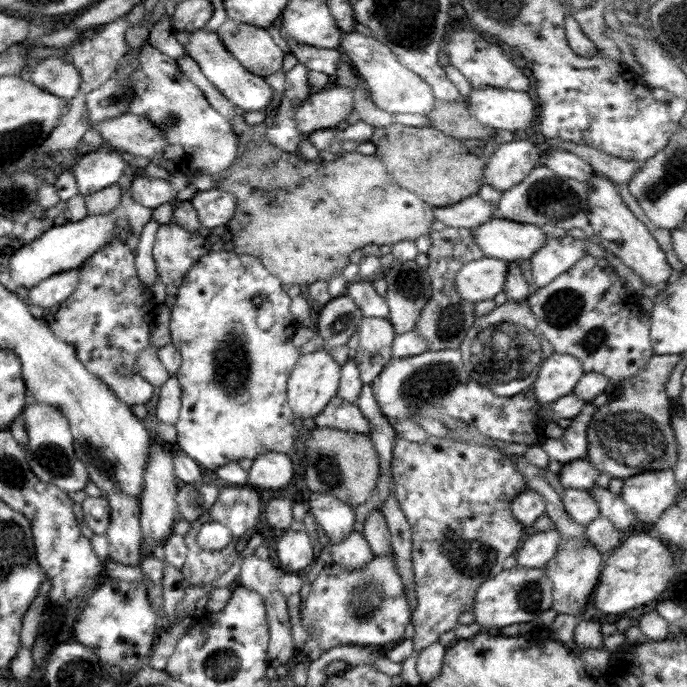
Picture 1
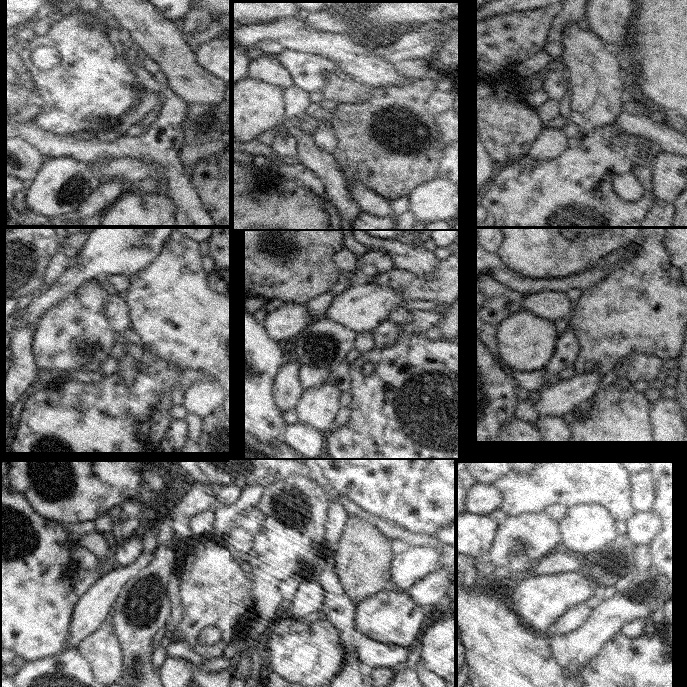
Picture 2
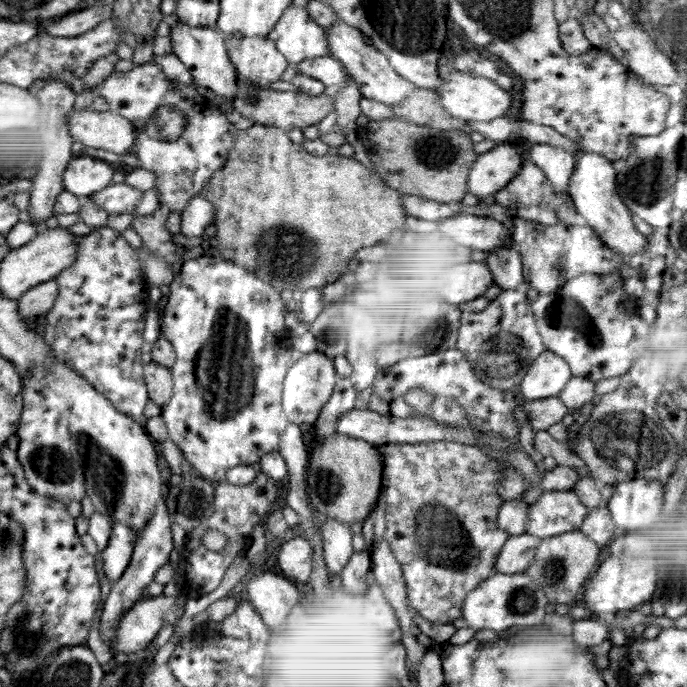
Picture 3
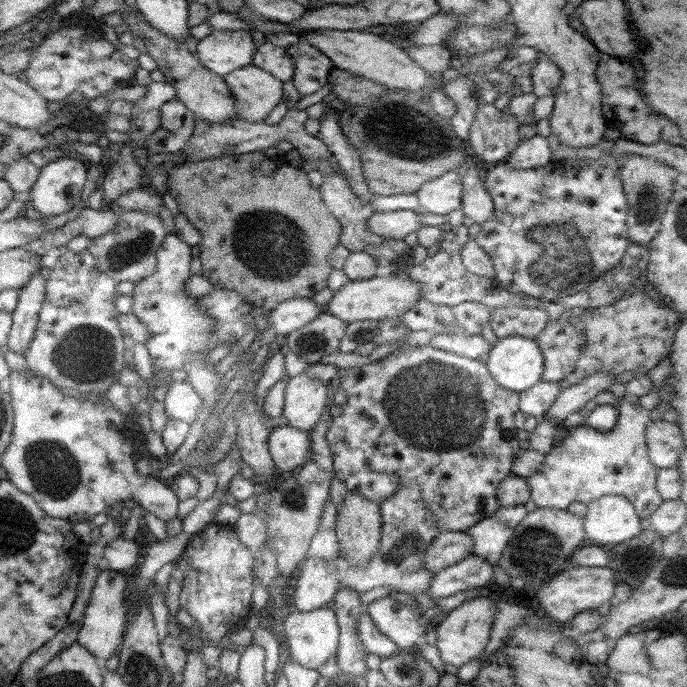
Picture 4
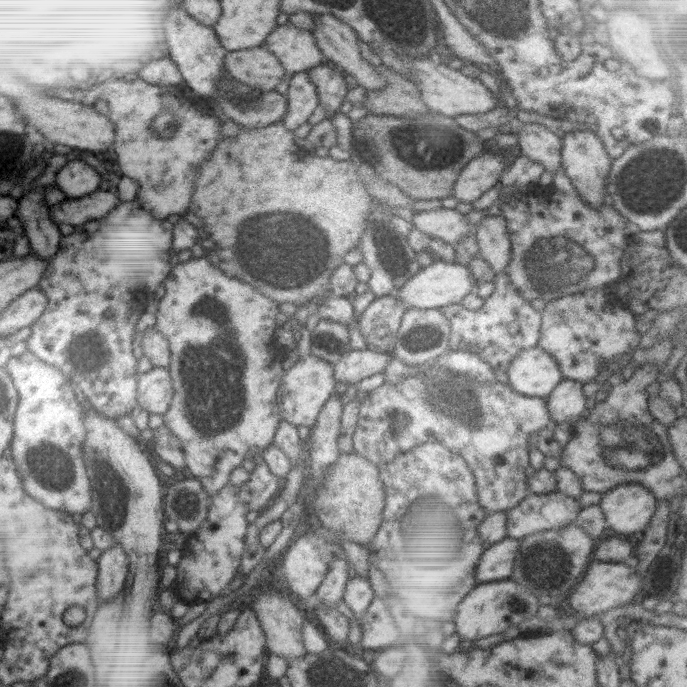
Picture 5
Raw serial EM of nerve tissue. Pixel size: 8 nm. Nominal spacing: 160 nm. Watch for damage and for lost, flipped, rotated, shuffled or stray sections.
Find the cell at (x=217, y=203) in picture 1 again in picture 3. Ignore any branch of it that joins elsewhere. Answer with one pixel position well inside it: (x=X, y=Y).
(x=198, y=214)

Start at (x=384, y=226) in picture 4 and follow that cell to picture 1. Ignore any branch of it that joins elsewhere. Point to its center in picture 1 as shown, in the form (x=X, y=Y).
(x=506, y=241)

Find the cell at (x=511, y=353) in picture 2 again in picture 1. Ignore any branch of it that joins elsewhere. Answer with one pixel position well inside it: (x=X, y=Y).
(x=558, y=375)

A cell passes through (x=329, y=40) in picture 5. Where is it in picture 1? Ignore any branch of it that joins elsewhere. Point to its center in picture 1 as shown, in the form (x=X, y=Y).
(x=394, y=89)

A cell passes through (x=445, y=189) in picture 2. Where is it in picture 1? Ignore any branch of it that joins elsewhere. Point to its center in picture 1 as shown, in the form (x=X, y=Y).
(x=510, y=162)

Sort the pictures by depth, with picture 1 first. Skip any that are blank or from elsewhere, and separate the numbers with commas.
1, 3, 5, 4, 2

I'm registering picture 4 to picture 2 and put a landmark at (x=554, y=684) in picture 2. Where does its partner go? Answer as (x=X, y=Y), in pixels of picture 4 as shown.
(x=569, y=679)

